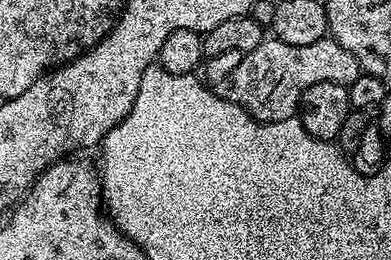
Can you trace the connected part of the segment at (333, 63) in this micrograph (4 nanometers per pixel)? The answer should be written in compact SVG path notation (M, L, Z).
M265 39L261 45L254 47L254 51L243 54L237 61L240 62L217 85L214 85L214 92L222 99L245 109L256 121L281 121L295 117L306 87L314 87L314 83L327 81L350 86L362 72L358 59L354 59L354 55L346 51L346 47L331 39L309 43L306 47L290 47L275 39Z

